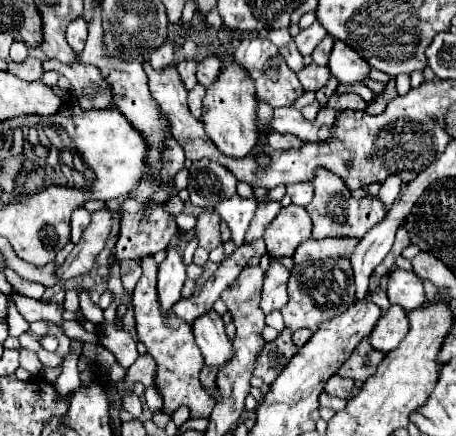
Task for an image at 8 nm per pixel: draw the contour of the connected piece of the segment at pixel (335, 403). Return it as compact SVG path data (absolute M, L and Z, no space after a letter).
M321 392L321 396L319 396L319 404L321 406L327 406L327 408L331 408L331 410L343 410L345 408L345 400L341 400L341 398L335 398L335 396L329 396L327 392Z

